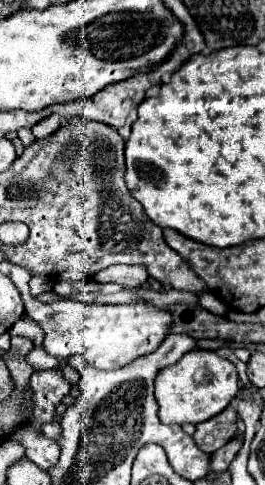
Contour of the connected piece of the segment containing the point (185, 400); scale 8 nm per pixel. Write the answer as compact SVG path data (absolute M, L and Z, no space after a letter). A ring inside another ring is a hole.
M190 350L156 376L156 400L164 424L200 424L220 414L240 390L236 366L210 350Z

